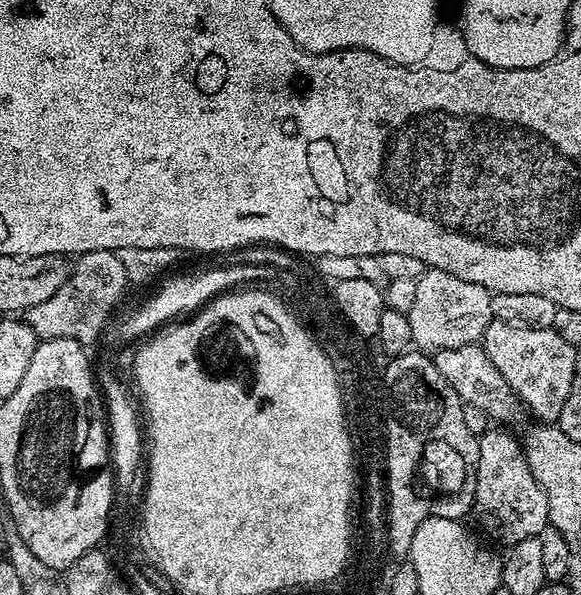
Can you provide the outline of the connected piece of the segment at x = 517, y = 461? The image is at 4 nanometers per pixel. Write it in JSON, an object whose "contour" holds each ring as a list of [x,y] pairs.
{"contour":[[[493,430],[480,435],[477,447],[477,483],[471,514],[477,517],[482,532],[497,542],[506,542],[509,548],[536,539],[549,526],[547,496],[535,480],[521,444],[511,435]]]}

